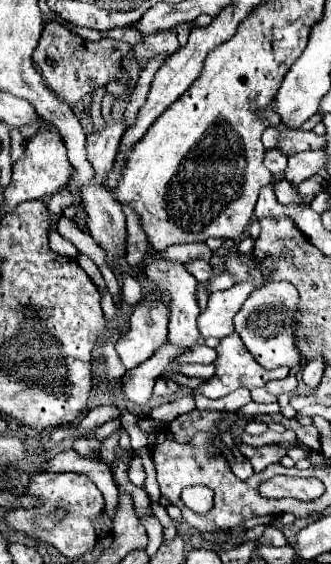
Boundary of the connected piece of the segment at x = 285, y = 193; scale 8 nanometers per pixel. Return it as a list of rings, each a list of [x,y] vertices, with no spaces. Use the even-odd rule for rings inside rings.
[[[282,181],[282,183],[278,183],[278,191],[276,191],[276,195],[278,195],[278,201],[280,201],[282,205],[304,203],[302,195],[298,193],[298,189],[296,189],[294,185],[290,185],[288,181]]]

